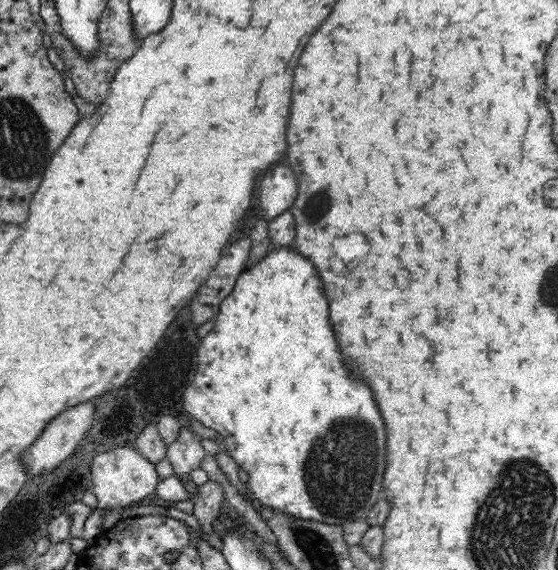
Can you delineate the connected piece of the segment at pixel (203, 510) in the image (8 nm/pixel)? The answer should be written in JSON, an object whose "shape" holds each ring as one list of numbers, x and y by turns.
{"shape":[[209,480,206,484,199,488,194,502,194,517,198,520,201,528,214,538,218,538,217,534,213,532,213,526,218,520,221,512,221,507,225,502,225,495,222,485]]}

